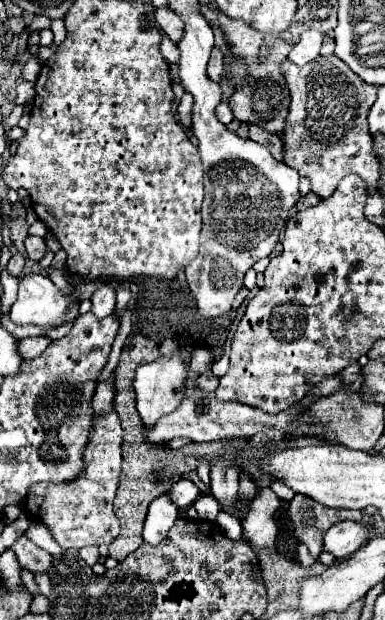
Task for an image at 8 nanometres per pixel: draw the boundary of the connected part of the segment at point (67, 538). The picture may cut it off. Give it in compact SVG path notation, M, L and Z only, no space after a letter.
M115 411L107 415L97 415L95 425L89 435L89 445L85 449L85 473L73 483L73 485L49 485L49 483L33 483L27 491L25 497L25 511L29 513L31 521L33 517L39 519L39 523L47 525L55 541L63 549L81 549L87 545L101 545L101 543L111 543L119 535L119 521L113 513L113 499L115 491L119 485L119 475L121 475L121 443L123 443L123 429L119 425L119 417Z

